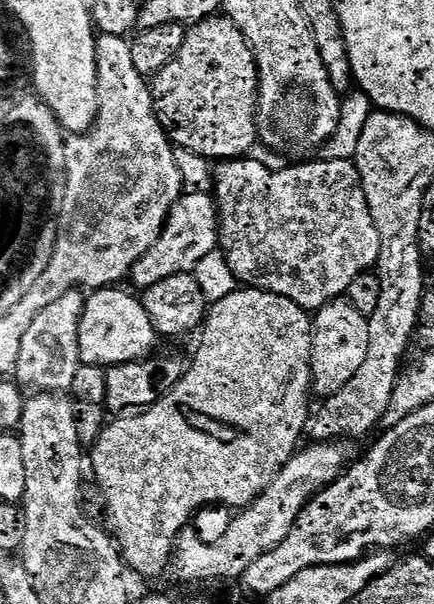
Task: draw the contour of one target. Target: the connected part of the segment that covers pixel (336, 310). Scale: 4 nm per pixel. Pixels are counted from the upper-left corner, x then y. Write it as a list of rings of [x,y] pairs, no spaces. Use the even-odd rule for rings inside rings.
[[[342,297],[324,302],[311,320],[311,387],[316,396],[319,394],[324,399],[342,390],[354,372],[362,367],[369,351],[368,318],[347,300]]]

